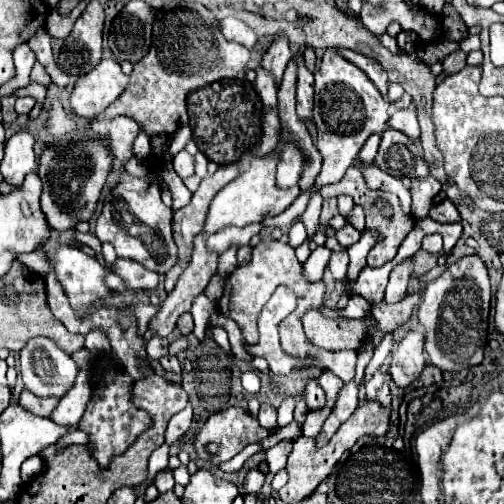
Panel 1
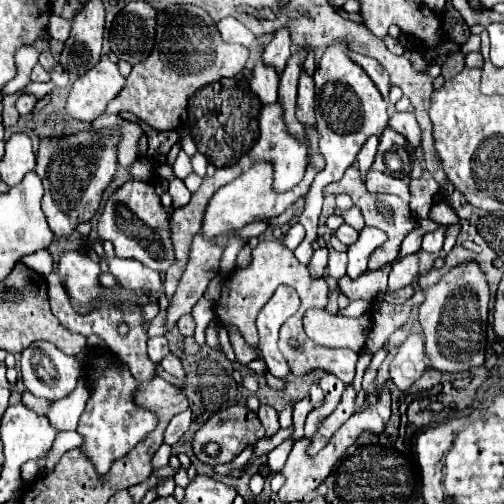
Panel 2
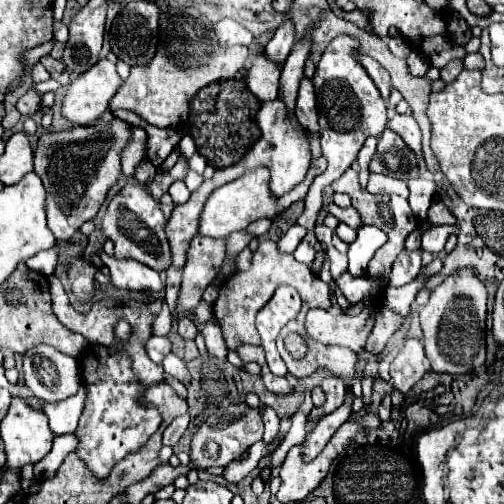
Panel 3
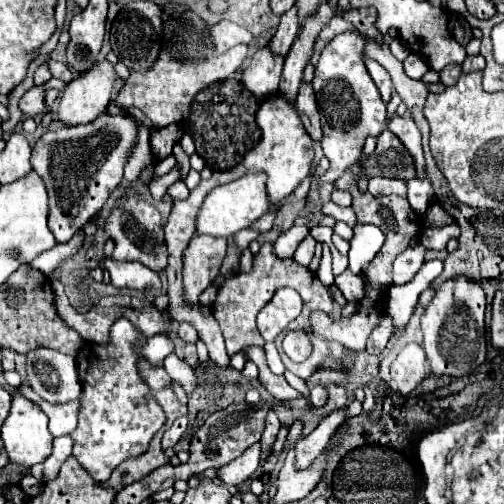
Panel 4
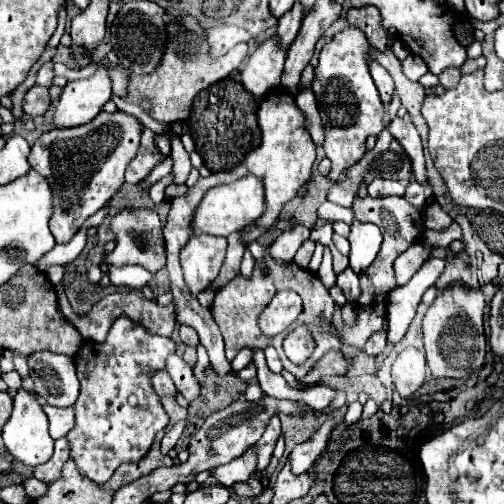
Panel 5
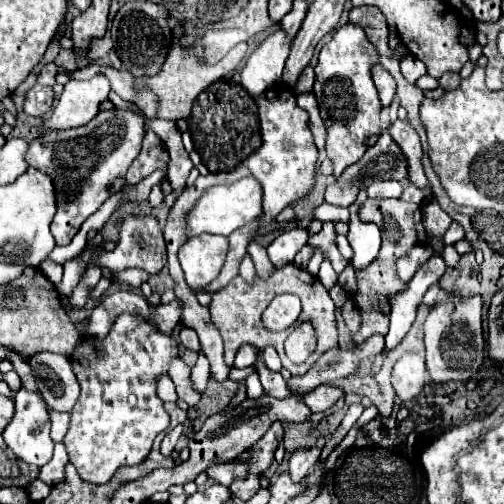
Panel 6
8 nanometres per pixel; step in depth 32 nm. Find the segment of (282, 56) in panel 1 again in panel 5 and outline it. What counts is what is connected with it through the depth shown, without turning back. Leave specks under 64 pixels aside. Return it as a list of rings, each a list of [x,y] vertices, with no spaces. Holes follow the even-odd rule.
[[[296,2],[296,4],[292,6],[292,10],[288,10],[288,12],[280,18],[280,24],[278,24],[276,36],[278,36],[278,46],[280,46],[282,50],[288,50],[288,48],[290,48],[292,40],[296,38],[296,34],[298,34],[298,30],[300,30],[300,24],[302,24],[302,6],[300,6],[300,2]]]

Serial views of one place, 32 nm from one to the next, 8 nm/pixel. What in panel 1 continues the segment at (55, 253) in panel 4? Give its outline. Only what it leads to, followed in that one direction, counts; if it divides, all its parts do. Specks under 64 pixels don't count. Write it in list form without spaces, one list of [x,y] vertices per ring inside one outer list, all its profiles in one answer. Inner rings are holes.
[[[30,252],[30,254],[20,254],[16,258],[18,262],[22,262],[24,266],[36,270],[38,274],[48,274],[50,272],[50,262],[42,252]]]

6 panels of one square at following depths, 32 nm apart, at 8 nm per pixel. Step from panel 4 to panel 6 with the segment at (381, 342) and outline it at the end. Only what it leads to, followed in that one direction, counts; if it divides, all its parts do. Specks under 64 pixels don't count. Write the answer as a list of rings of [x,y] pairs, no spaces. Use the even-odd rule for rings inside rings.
[[[380,334],[370,336],[362,346],[354,346],[352,350],[332,348],[314,362],[314,366],[308,370],[308,374],[294,376],[288,386],[294,394],[306,394],[306,392],[314,390],[316,386],[328,384],[334,378],[344,378],[344,376],[352,374],[358,368],[358,362],[362,358],[376,356],[382,350],[384,350],[384,336],[380,336]]]

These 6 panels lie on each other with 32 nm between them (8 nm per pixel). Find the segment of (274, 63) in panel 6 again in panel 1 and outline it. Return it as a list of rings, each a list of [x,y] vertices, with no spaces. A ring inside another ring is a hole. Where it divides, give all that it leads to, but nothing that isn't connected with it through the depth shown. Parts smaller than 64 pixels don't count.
[[[258,68],[256,74],[258,74],[256,80],[254,80],[254,88],[256,88],[256,92],[260,94],[264,106],[274,108],[274,106],[276,106],[276,86],[274,86],[274,82],[272,82],[274,78],[268,76],[268,72],[262,70],[262,68]]]

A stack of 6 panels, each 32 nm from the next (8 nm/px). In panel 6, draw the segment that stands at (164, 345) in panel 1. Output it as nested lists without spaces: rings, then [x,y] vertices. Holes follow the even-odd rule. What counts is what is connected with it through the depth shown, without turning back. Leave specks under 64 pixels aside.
[[[121,314],[104,340],[82,338],[82,342],[76,346],[72,354],[72,366],[82,390],[78,402],[74,404],[72,426],[64,436],[64,444],[68,448],[70,462],[76,466],[82,480],[106,484],[120,466],[140,464],[148,456],[156,434],[166,430],[170,424],[170,416],[156,394],[154,378],[168,372],[168,362],[174,356],[178,356],[176,340],[160,334],[150,322],[132,314]]]

